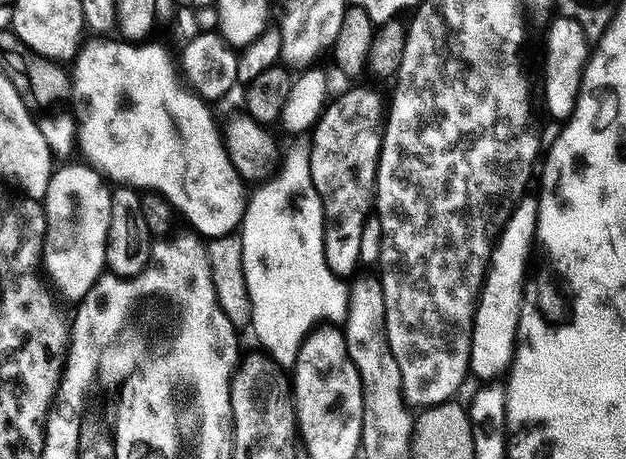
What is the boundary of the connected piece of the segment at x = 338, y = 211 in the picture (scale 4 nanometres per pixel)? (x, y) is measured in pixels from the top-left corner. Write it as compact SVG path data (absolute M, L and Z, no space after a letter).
M352 88L349 92L344 92L340 97L333 99L331 103L324 108L320 119L316 122L316 127L310 133L310 176L314 178L314 186L320 195L320 201L324 207L324 253L326 254L326 266L335 276L341 278L352 278L357 275L356 267L360 264L360 251L364 248L364 223L367 222L368 216L373 215L374 205L376 203L376 171L380 165L380 142L382 139L382 121L386 116L385 101L380 101L380 96L376 92L371 92L368 88Z

